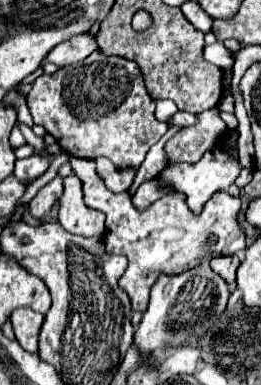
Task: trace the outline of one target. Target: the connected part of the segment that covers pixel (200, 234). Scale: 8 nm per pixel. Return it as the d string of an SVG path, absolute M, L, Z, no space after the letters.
M71 156L69 164L73 172L83 180L85 204L107 214L107 252L123 254L129 260L125 274L119 278L119 286L123 286L123 290L131 296L133 310L147 310L151 282L155 282L159 274L181 274L181 270L191 270L191 266L199 266L199 262L209 262L213 256L235 254L237 250L245 248L245 232L237 220L243 202L229 196L227 192L215 194L199 216L191 214L185 202L185 194L169 194L153 202L149 208L137 210L131 202L129 192L115 194L107 190L105 182L97 174L95 160Z

